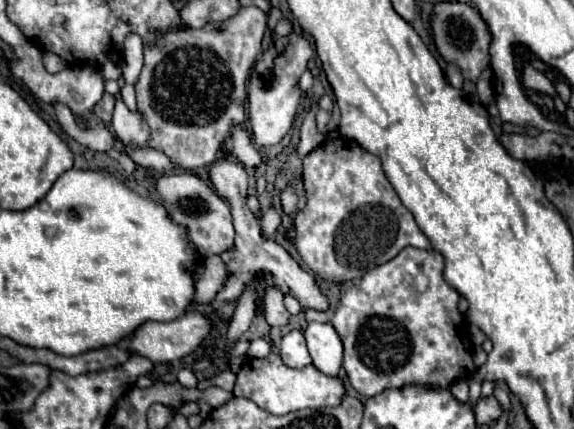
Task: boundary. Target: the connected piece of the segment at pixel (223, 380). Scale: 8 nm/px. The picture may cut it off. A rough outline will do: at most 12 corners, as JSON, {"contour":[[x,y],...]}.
{"contour":[[221,371],[211,379],[203,379],[199,389],[221,387],[233,391],[235,375]]}

